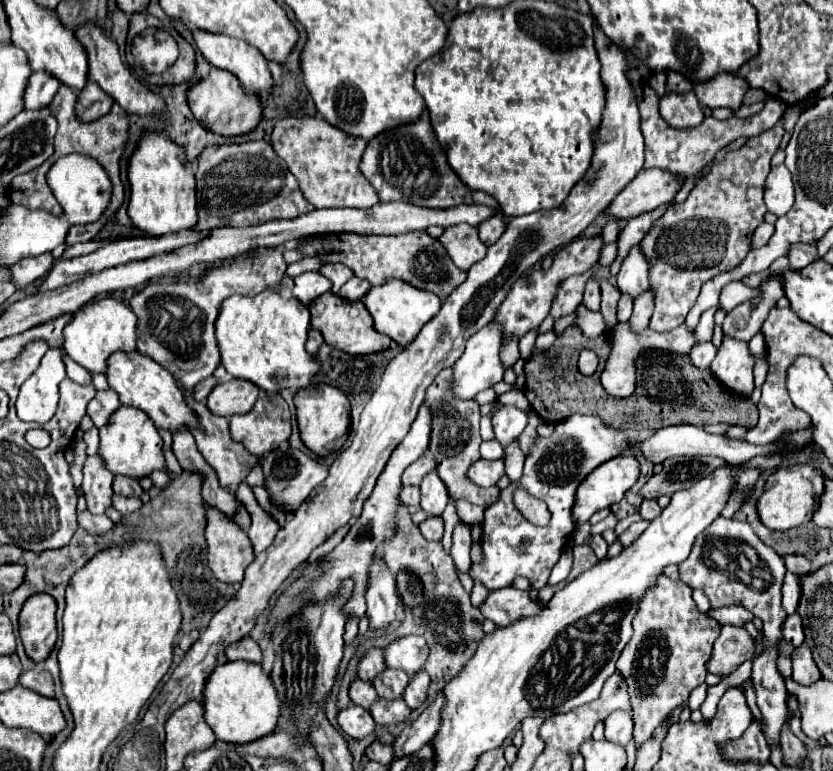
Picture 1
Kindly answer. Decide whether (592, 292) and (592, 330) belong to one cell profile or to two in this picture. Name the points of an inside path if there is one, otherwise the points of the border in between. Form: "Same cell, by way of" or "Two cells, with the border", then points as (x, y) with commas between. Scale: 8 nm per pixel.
Two cells, with the border (582, 304), (584, 305), (584, 307), (587, 307), (592, 311), (599, 312)

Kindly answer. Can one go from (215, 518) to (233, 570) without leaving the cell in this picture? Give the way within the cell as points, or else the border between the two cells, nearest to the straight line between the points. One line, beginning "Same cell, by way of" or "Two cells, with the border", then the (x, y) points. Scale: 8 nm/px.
Same cell, by way of (232, 541)

